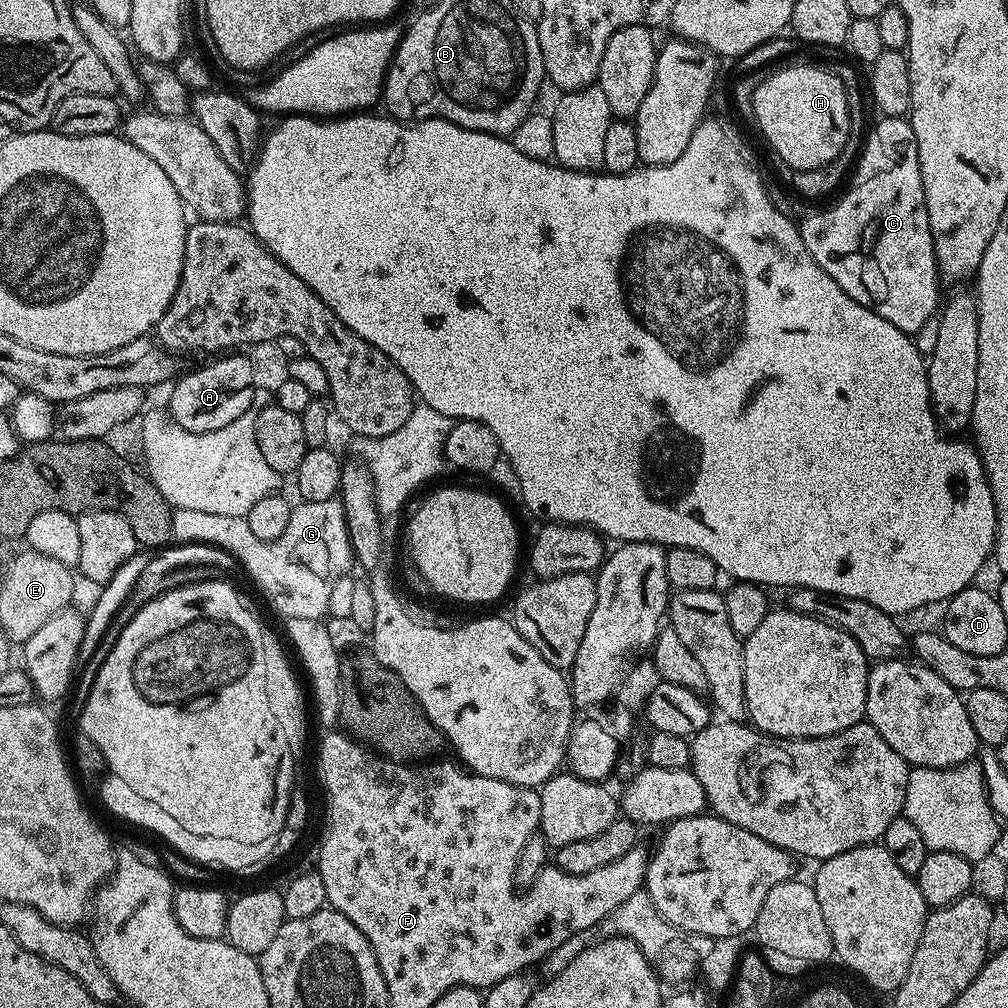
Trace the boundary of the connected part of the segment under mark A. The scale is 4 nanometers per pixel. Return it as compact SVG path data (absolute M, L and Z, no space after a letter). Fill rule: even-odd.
M234 352L223 356L186 375L173 390L170 398L171 417L180 427L194 433L218 430L249 408L246 404L236 404L236 360L241 360L244 354Z

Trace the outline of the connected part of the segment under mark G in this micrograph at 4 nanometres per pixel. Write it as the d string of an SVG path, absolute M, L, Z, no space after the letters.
M327 500L326 502L318 502L318 503L310 503L308 501L303 501L299 503L298 506L295 505L292 509L291 517L289 518L288 526L281 535L281 537L277 540L276 543L264 542L262 539L256 538L252 530L250 530L250 526L247 523L245 517L238 516L226 516L226 515L218 515L218 514L202 514L201 511L186 511L184 509L179 509L175 511L170 518L170 530L171 533L177 536L177 541L180 542L201 542L201 543L209 543L213 547L218 547L227 552L230 556L233 557L235 561L240 562L246 568L247 572L252 576L253 580L266 592L270 594L270 600L275 608L275 610L282 614L281 617L283 619L288 618L310 618L319 620L322 617L327 615L328 606L329 606L329 598L330 594L332 594L332 588L334 588L335 582L339 580L342 575L345 575L345 572L349 569L347 568L349 562L352 562L352 551L350 545L350 537L348 537L348 530L346 526L346 520L344 516L344 507L337 500Z

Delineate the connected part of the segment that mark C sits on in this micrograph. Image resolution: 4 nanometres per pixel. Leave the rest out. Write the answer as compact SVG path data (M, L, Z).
M885 116L877 119L877 121L876 125L874 125L874 123L871 125L870 131L863 141L858 163L854 168L856 185L854 185L833 208L828 208L825 212L816 212L813 216L806 217L804 221L799 221L798 227L800 229L802 242L806 246L806 250L814 258L814 262L818 262L818 266L822 266L822 270L826 274L830 274L830 278L834 278L834 282L838 282L838 286L842 286L842 290L846 294L850 294L850 298L854 298L854 302L866 306L871 312L878 314L898 330L909 334L917 334L916 332L922 331L923 328L927 326L928 319L930 319L932 315L932 319L937 315L938 309L942 304L942 296L940 300L940 280L942 281L942 272L936 263L936 243L932 237L930 218L926 210L926 194L922 186L922 170L920 169L920 159L918 158L918 142L916 141L916 135L914 134L911 123L909 123L905 117Z

